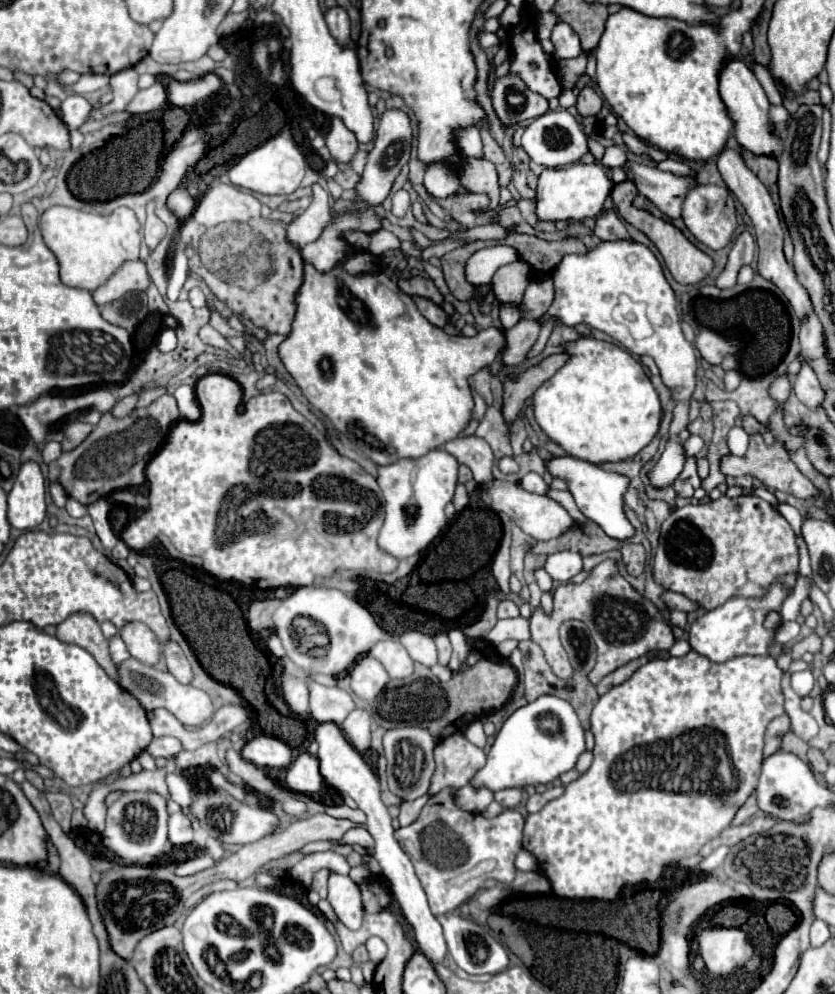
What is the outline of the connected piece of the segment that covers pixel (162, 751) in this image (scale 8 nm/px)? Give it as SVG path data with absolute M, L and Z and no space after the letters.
M165 736L165 738L155 738L155 740L147 746L147 750L149 750L149 754L151 754L153 758L157 758L157 756L167 758L167 756L179 754L183 748L181 748L181 742L179 742L177 738Z

